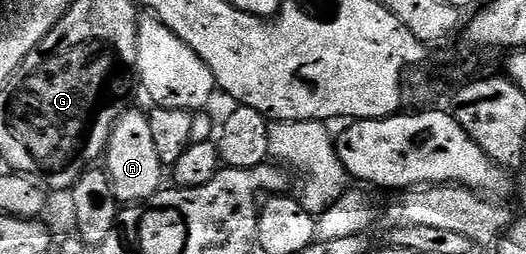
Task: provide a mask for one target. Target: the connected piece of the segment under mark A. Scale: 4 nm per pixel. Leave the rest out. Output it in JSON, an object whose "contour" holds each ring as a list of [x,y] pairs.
{"contour":[[[124,110],[115,123],[105,152],[105,170],[109,185],[113,185],[113,197],[120,205],[145,202],[164,186],[163,175],[165,179],[165,168],[153,146],[153,132],[149,129],[147,115],[131,110]]]}

